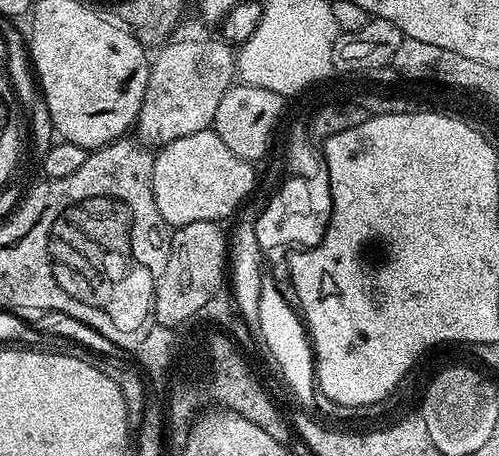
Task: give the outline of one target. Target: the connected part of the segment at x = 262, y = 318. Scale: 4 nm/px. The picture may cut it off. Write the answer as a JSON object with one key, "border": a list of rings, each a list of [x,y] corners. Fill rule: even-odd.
{"border":[[[269,276],[264,277],[261,282],[259,320],[256,327],[266,348],[293,389],[294,396],[299,400],[307,399],[315,390],[316,363],[312,343],[302,317],[296,312],[292,303],[287,302],[284,294]]]}

